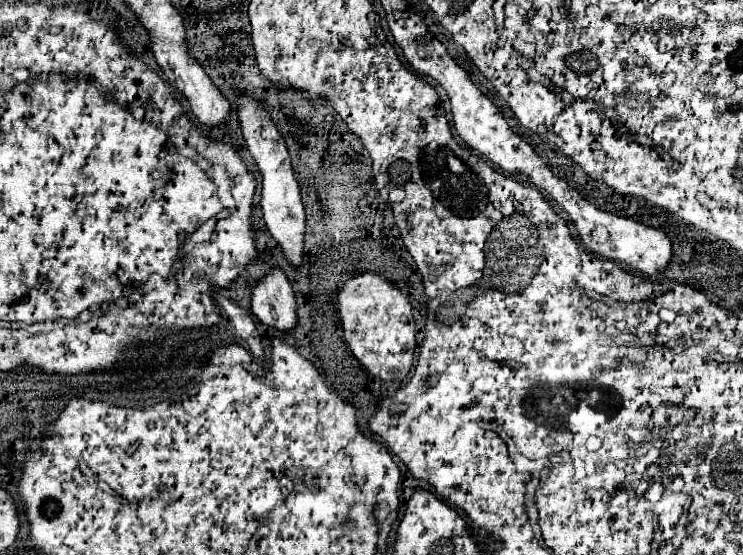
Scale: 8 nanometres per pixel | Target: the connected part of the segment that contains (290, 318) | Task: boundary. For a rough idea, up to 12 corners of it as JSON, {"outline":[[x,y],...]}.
{"outline":[[283,270],[253,288],[251,310],[267,328],[291,332],[297,304]]}

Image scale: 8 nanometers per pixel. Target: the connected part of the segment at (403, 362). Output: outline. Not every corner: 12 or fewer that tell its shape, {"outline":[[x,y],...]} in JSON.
{"outline":[[377,274],[347,280],[337,312],[353,356],[381,380],[413,366],[413,308]]}

